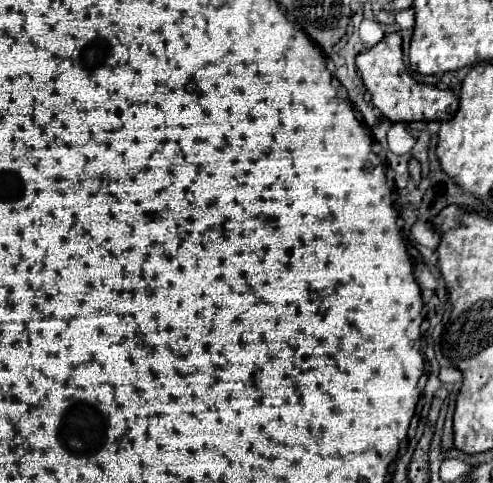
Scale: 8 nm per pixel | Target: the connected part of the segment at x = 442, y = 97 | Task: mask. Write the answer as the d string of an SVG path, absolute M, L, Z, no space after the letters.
M388 33L378 45L356 57L356 67L362 73L366 89L372 93L372 105L378 107L394 123L410 121L448 121L458 109L458 97L450 89L438 89L434 85L422 85L414 81L402 61L402 37L400 33Z

